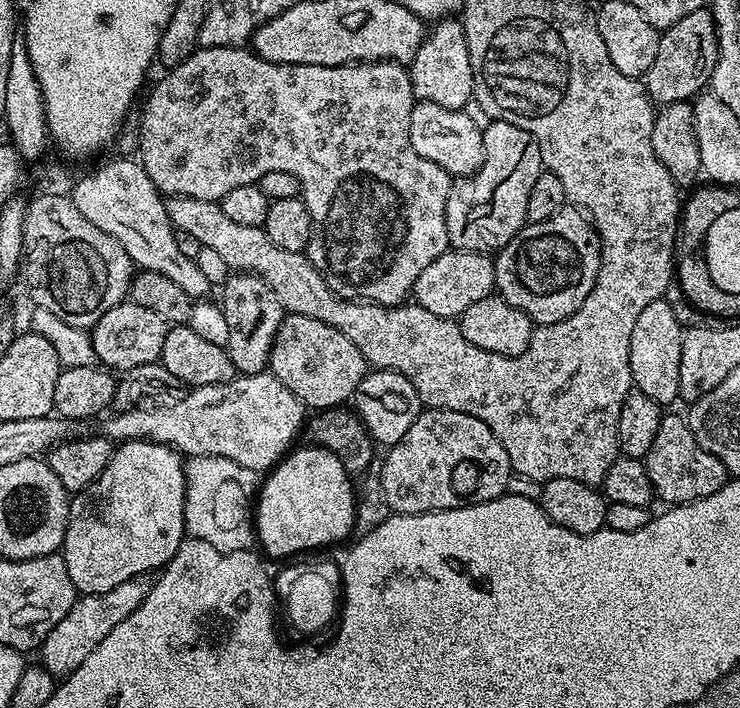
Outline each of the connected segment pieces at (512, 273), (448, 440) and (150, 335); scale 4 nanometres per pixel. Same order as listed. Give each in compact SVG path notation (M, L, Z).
M565 206L545 220L525 223L513 240L495 253L495 291L521 308L537 325L569 316L590 294L600 269L600 234L579 207Z
M428 408L402 434L397 444L387 449L384 469L378 476L389 509L396 514L417 516L420 512L445 512L451 508L466 508L470 504L485 504L497 500L509 491L508 483L514 480L508 451L498 442L494 430L484 420L449 408Z
M131 302L116 304L91 329L92 345L96 357L105 369L116 368L143 369L146 364L156 364L162 354L162 342L166 342L169 325L154 310L146 310L146 306L138 306Z

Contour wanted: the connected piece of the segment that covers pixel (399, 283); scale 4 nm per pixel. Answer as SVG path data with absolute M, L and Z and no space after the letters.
M241 46L239 48L201 48L197 47L196 50L181 64L176 67L169 67L164 73L165 76L157 82L152 88L152 93L148 96L148 101L144 104L144 113L140 116L140 156L138 155L138 163L144 167L146 174L150 178L150 182L154 182L154 186L165 197L171 198L174 196L185 196L186 198L198 198L199 200L223 200L226 194L230 194L230 190L238 190L238 186L246 186L247 184L255 184L259 181L260 177L270 174L274 170L282 170L283 172L290 172L300 179L300 190L304 205L310 210L312 215L313 225L320 226L324 220L324 229L319 229L318 244L320 240L320 248L313 247L310 252L310 259L313 264L320 266L323 265L323 260L328 263L327 271L333 272L336 276L341 276L344 280L349 280L352 284L360 284L359 295L365 301L386 304L395 306L397 304L405 303L409 299L410 293L415 289L416 279L418 274L422 274L422 270L426 270L426 266L430 266L430 262L434 262L434 258L438 258L442 253L449 251L450 245L448 243L448 231L446 230L446 202L448 196L452 192L453 177L449 172L438 166L426 157L418 154L411 144L410 122L412 107L414 105L414 97L412 94L412 83L408 77L408 68L403 63L395 60L374 60L371 62L361 62L358 64L343 64L342 66L310 66L309 64L275 64L269 60L264 60L261 56L256 55L255 52L249 50L247 47Z

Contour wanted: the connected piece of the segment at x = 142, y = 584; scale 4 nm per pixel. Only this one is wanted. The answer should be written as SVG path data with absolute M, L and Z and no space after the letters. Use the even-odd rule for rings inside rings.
M145 574L122 582L122 586L114 586L114 590L106 590L106 594L81 595L74 602L70 614L66 614L66 618L62 618L62 622L58 622L58 626L54 626L54 630L50 630L50 634L42 641L41 663L55 676L72 673L93 652L95 646L102 642L102 638L106 638L106 634L110 634L110 630L122 622L122 618L134 614L134 610L142 606L153 583L153 577Z

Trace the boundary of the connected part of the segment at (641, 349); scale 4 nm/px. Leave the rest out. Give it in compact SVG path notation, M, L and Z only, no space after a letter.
M661 298L650 302L650 306L638 314L634 334L630 334L630 370L635 391L646 394L661 406L677 403L680 395L680 363L685 334L675 310L666 301Z

